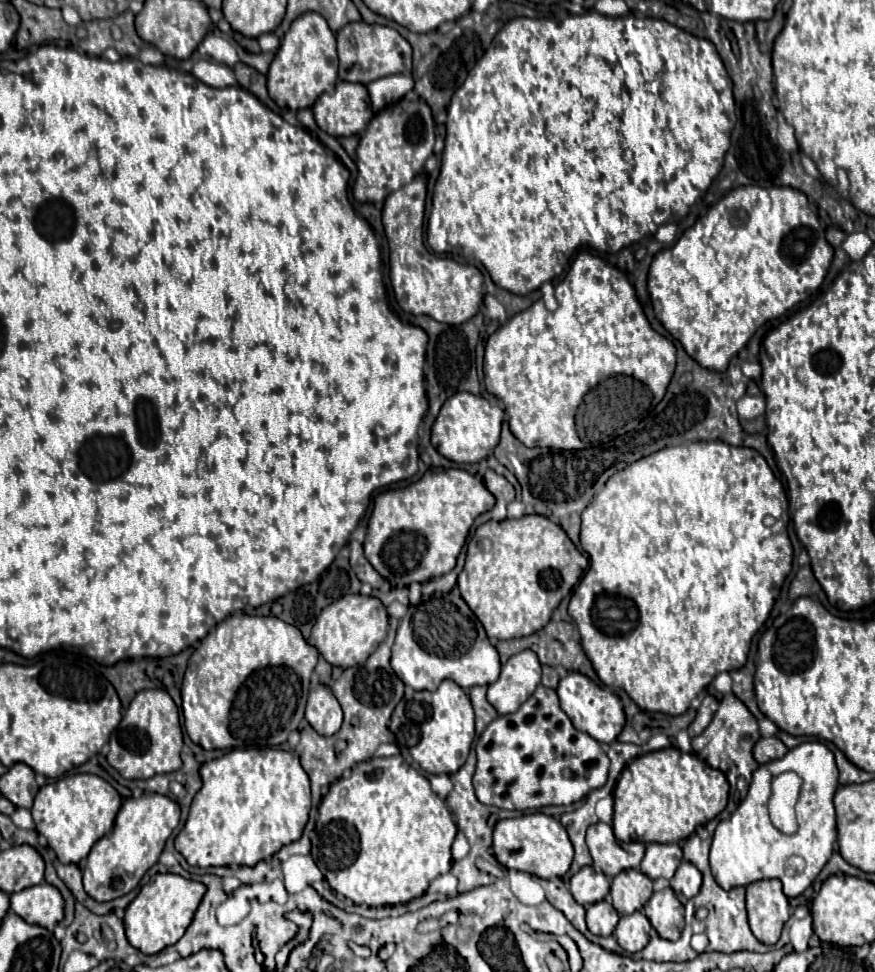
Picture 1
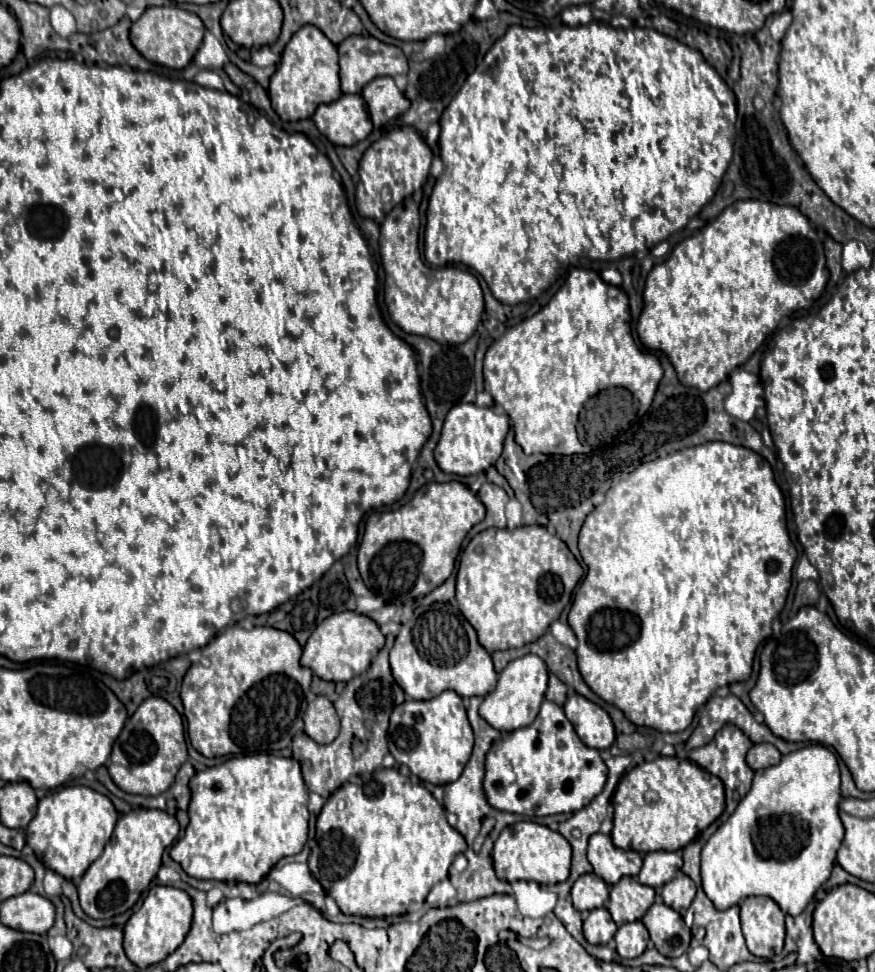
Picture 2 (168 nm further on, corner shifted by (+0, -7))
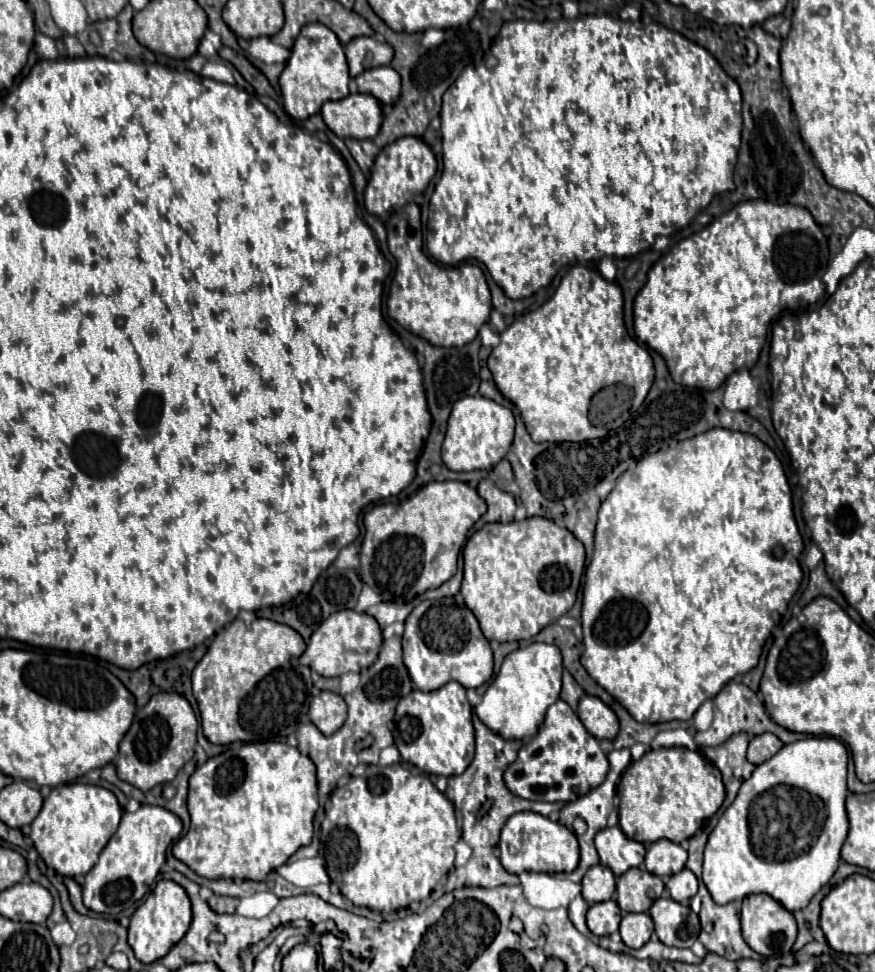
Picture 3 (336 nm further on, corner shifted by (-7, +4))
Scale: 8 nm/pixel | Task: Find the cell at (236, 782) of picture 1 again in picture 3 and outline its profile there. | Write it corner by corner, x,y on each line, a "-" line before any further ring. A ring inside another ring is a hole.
243,743
211,757
195,769
189,777
187,805
191,813
191,827
185,837
173,845
173,855
187,863
197,875
207,879
241,877
263,881
269,871
275,871
299,847
309,845
313,839
313,815
319,807
315,765
309,757
301,755
297,747
285,743

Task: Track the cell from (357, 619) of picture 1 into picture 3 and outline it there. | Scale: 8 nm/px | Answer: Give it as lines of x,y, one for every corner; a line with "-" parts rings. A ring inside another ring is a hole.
341,609
325,619
317,631
311,635
305,653
301,655
301,663
311,667
311,671
323,677
341,677
349,671
361,671
377,659
383,645
383,633
375,617
367,613
357,613
353,609

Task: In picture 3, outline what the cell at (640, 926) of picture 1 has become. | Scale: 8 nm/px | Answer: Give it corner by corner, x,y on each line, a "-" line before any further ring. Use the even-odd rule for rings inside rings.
627,913
621,921
621,937
627,947
643,947
653,933
653,919
647,913

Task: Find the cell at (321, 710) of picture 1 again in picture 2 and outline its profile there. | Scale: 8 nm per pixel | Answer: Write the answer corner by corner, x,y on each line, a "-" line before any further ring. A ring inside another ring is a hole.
316,696
304,714
304,732
318,744
330,744
340,730
340,718
326,696

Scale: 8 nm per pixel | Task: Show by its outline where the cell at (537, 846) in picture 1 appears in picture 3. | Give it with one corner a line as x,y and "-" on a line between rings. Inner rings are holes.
523,811
515,813
507,819
503,831
501,831
501,865
509,873
523,873
523,871
543,871
543,873
571,873
579,863
579,843
573,831
569,831
565,825
551,821
545,815

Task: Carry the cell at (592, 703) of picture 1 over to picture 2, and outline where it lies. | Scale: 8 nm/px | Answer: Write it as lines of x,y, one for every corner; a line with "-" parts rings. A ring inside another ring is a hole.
572,694
564,704
566,718
572,722
580,740
596,750
610,748
614,742
614,726
610,716
584,696

